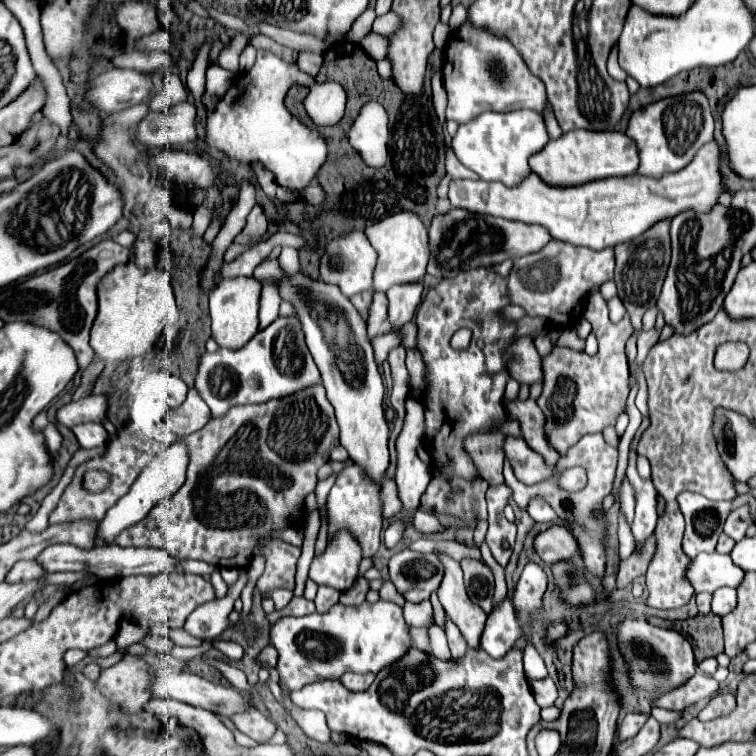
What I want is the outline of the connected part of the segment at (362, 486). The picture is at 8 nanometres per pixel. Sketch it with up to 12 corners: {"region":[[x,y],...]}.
{"region":[[345,466],[327,498],[329,536],[347,528],[373,556],[383,530],[381,482]]}

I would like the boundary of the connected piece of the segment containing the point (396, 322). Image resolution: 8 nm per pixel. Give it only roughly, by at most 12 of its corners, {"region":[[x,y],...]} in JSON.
{"region":[[423,284],[387,290],[387,316],[397,332],[415,318]]}

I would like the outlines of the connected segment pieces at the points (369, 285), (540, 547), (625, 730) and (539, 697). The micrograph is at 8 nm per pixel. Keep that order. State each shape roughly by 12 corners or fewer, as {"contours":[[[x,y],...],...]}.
{"contours":[[[363,232],[327,244],[321,280],[351,298],[375,290],[375,248]],[[557,524],[533,548],[547,564],[579,558],[573,534]],[[629,712],[619,728],[621,740],[635,736],[649,714]],[[551,678],[529,682],[539,706],[557,700],[557,686]]]}

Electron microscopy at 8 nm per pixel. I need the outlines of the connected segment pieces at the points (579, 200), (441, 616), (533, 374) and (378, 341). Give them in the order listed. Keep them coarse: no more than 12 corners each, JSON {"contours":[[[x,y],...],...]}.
{"contours":[[[721,148],[661,178],[581,186],[451,180],[453,208],[545,226],[591,250],[727,192]],[[437,592],[430,601],[433,607],[435,624],[443,628],[446,613],[439,602]],[[523,336],[509,346],[507,372],[521,384],[543,380],[541,356]],[[397,333],[372,339],[375,361],[379,368],[389,351],[400,345]]]}

